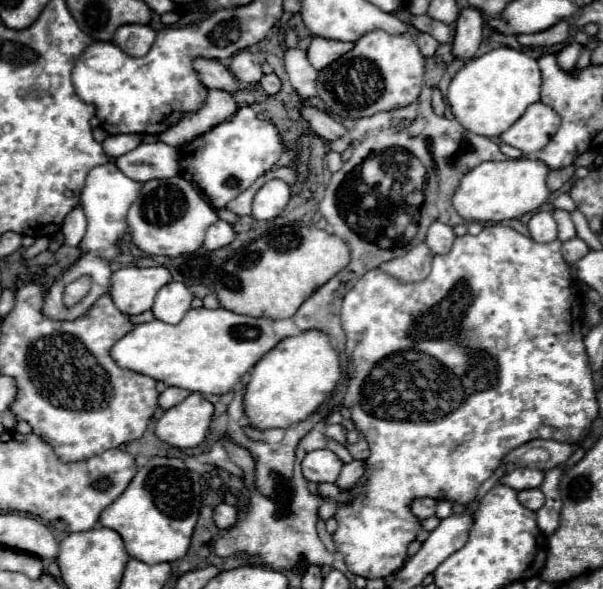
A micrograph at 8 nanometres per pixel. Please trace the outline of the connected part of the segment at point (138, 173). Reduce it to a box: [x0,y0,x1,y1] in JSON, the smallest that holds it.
[115,141,179,183]

